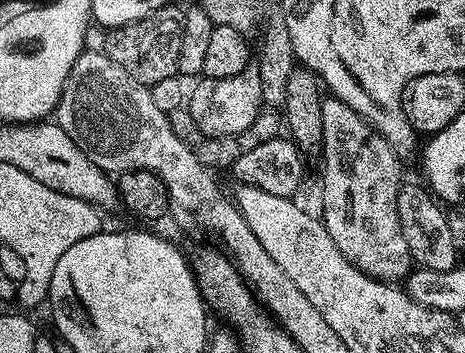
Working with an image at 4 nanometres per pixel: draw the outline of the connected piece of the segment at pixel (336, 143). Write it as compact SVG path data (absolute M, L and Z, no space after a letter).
M328 95L322 103L322 158L324 157L324 190L320 193L320 201L324 204L322 220L326 231L330 231L330 239L334 239L334 247L346 255L346 259L354 267L358 267L368 277L377 281L400 283L407 278L414 268L410 251L406 247L406 239L402 235L402 227L398 219L398 191L402 184L400 178L401 158L386 143L384 136L372 128L372 125L354 107L342 103L337 97Z

